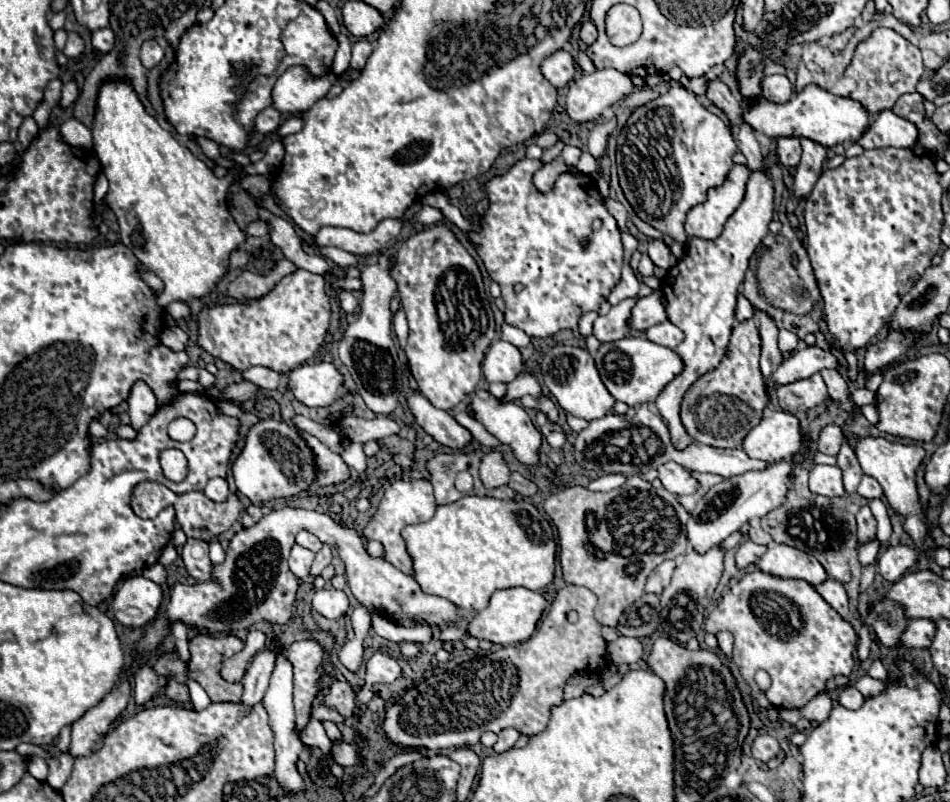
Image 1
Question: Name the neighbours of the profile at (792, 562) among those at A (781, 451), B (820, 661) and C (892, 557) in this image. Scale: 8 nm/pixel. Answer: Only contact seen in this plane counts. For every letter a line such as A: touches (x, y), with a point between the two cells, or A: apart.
A: apart
B: touches (786, 578)
C: apart

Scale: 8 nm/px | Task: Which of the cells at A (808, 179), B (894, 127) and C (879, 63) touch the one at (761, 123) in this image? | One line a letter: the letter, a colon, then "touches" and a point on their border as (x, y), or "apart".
A: touches (814, 141)
B: touches (864, 131)
C: touches (861, 105)

